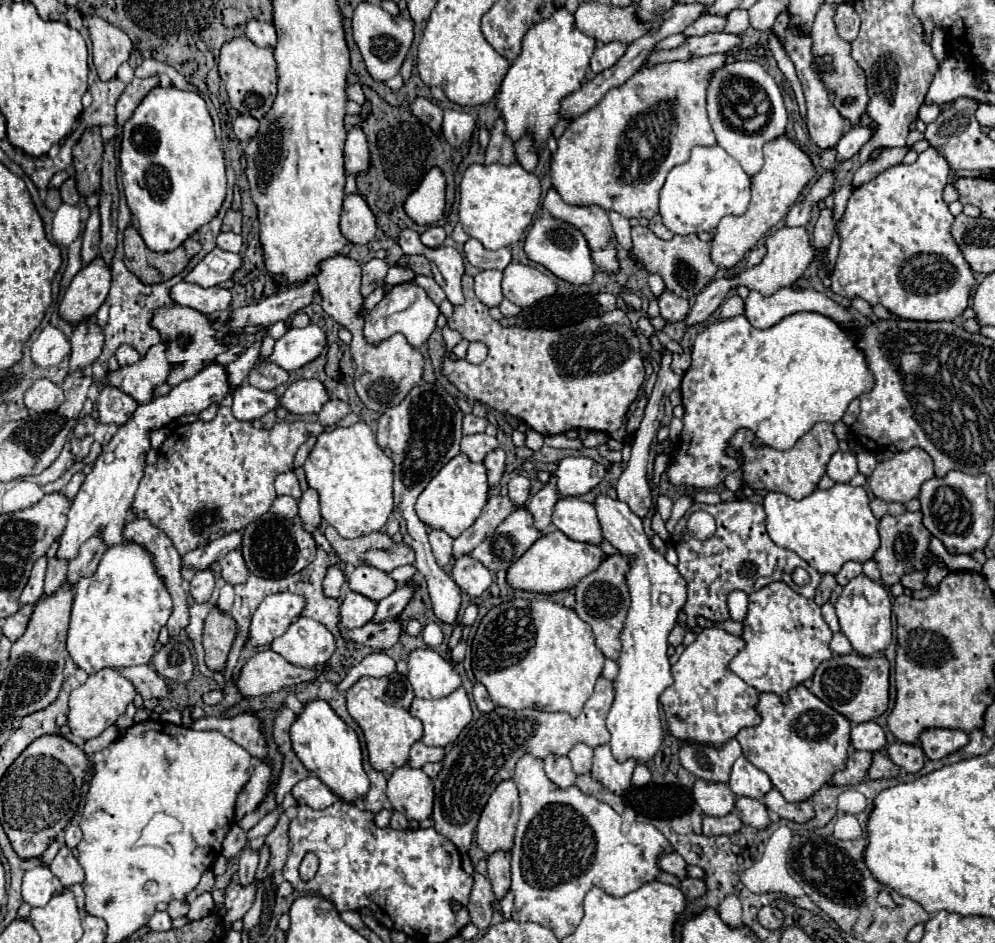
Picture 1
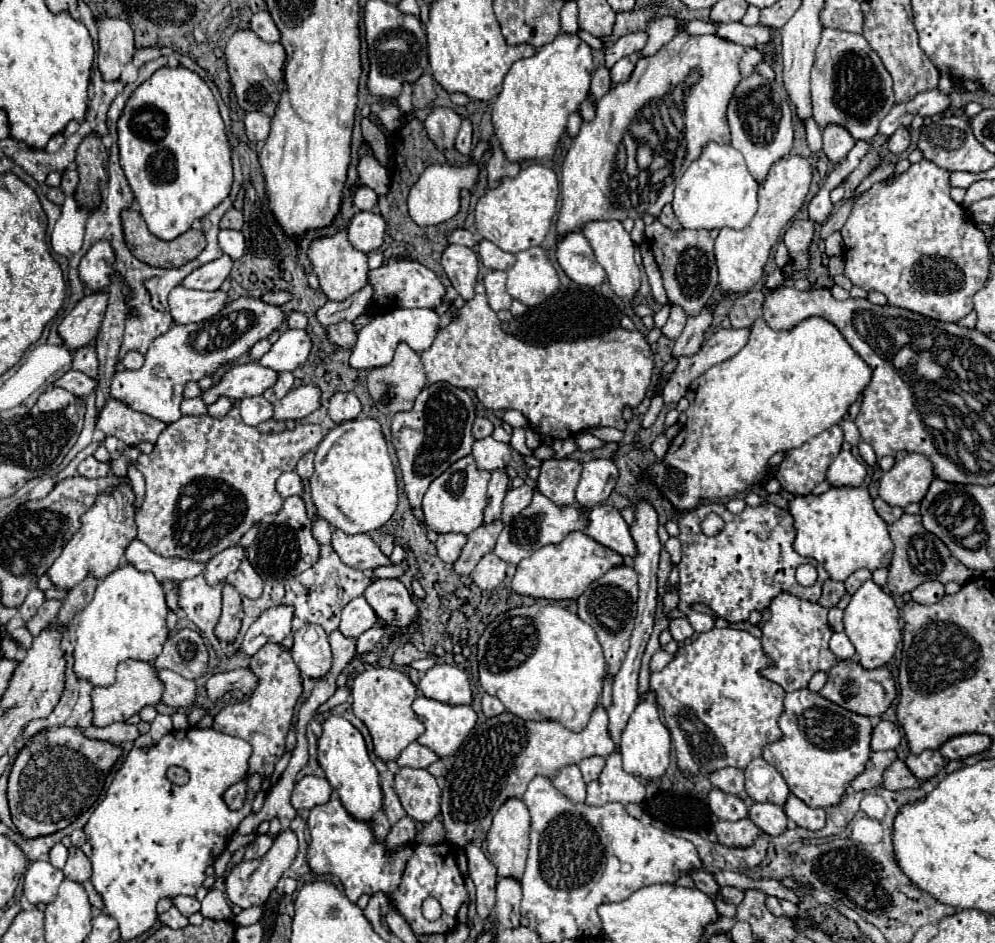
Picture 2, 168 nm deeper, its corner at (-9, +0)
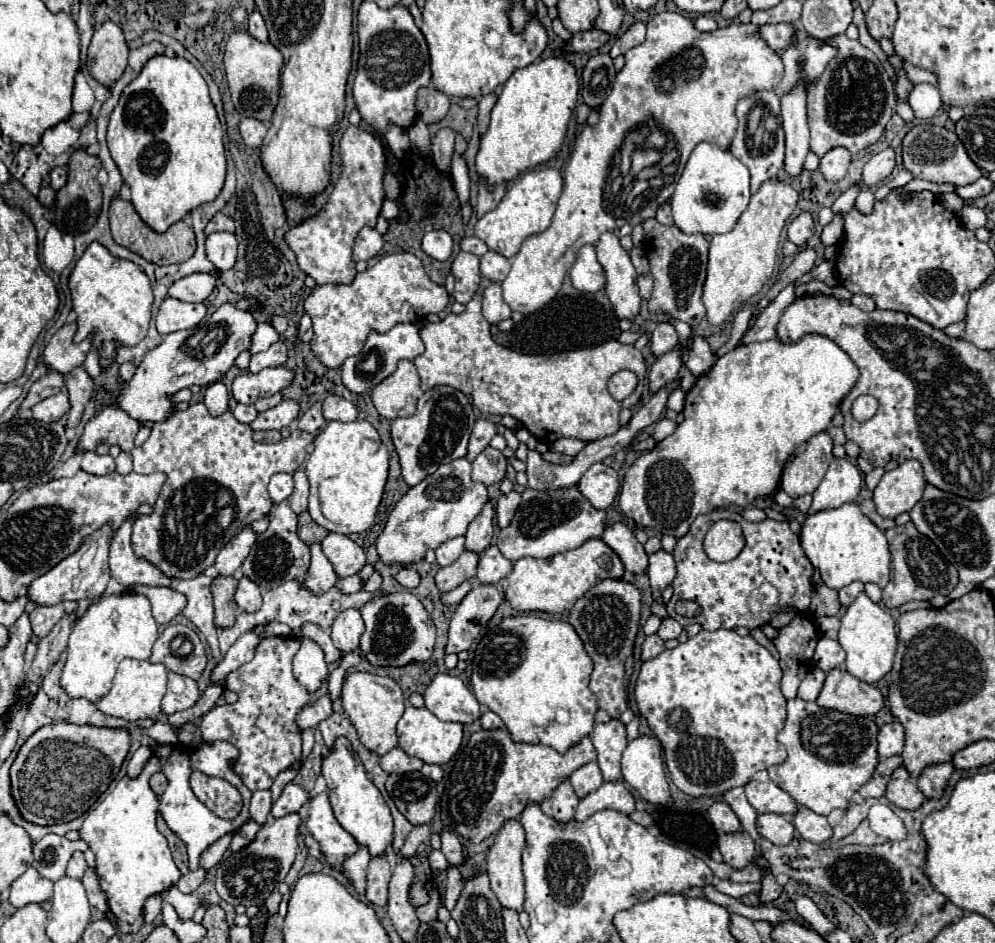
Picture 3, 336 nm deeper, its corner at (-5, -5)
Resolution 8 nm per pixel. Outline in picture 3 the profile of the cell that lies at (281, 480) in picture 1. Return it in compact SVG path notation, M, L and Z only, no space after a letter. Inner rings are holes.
M277 473L271 477L269 495L275 505L281 503L283 499L287 499L291 493L293 493L293 477L289 473Z

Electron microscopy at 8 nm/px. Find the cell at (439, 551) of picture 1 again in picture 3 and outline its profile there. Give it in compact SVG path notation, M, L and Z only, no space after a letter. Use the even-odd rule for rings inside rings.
M455 537L455 539L449 539L445 543L441 543L437 549L435 549L435 555L437 555L437 563L441 567L447 567L451 565L453 561L457 561L457 557L465 551L465 537Z

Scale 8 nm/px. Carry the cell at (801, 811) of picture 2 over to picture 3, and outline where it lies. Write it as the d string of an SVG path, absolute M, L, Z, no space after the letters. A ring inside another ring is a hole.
M799 807L797 813L791 817L791 823L799 833L799 837L811 843L823 843L833 835L831 825L827 823L827 817L817 815L807 807Z

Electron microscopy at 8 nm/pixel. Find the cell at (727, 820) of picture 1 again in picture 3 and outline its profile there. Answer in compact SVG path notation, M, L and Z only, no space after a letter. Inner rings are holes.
M743 831L721 835L717 839L717 847L723 855L723 861L733 869L743 869L755 855L755 841Z

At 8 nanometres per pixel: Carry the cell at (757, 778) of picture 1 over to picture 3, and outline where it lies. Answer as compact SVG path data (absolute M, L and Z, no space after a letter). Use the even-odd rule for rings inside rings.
M757 771L745 785L745 795L751 807L757 813L777 813L777 815L793 815L797 811L797 803L791 799L787 791L777 787L767 771Z

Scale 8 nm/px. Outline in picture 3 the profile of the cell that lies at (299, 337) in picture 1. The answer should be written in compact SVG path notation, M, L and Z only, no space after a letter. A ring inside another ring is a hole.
M277 341L267 351L261 351L261 353L257 353L257 355L251 357L249 371L251 373L259 373L261 369L281 367L285 363L287 363L287 345L283 341Z

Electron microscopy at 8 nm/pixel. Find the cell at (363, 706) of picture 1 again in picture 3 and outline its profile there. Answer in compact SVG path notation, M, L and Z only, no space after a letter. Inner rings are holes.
M359 671L349 673L345 683L343 683L341 699L343 699L343 711L353 721L353 725L355 725L359 737L361 737L361 743L369 751L383 757L385 753L389 753L391 749L397 747L399 737L397 737L395 727L397 727L397 721L403 715L405 699L403 699L399 683L395 679L373 675L373 673L359 673Z

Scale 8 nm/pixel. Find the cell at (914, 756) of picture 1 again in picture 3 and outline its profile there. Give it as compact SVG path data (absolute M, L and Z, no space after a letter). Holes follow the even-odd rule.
M935 763L935 765L927 765L915 785L919 787L919 791L927 797L927 799L937 799L943 795L943 787L949 779L949 775L953 773L953 765L951 763Z

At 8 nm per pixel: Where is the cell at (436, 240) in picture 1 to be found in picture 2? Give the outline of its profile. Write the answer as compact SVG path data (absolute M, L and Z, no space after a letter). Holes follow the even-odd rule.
M465 228L455 230L455 232L449 236L449 242L451 242L451 244L463 244L463 246L469 246L469 248L473 248L475 244L479 244L479 242L475 242L473 234L471 234L469 230L465 230Z

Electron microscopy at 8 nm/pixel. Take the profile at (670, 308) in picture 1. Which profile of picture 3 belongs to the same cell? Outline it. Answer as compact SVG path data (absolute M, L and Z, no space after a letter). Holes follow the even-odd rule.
M659 323L655 327L655 331L651 333L651 351L659 357L667 351L671 351L675 345L677 345L679 337L677 337L677 331L671 323Z

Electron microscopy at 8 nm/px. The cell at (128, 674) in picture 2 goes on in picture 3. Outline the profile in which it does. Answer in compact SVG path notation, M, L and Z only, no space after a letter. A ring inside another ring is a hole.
M123 659L117 667L111 691L105 697L101 697L95 703L95 707L109 717L121 717L131 723L137 719L157 719L161 713L161 699L165 695L165 685L167 685L167 669L161 663Z

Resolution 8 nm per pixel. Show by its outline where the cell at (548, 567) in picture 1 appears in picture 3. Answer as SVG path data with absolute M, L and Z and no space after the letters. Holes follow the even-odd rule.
M589 539L577 549L557 553L547 559L523 557L513 563L513 571L507 575L505 599L517 611L543 611L543 613L563 613L569 611L583 593L603 579L621 579L623 563L619 557L601 541Z

